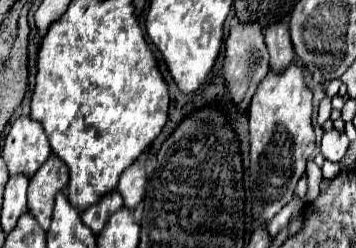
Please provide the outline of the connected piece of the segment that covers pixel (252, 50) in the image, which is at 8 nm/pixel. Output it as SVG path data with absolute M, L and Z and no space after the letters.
M246 22L246 24L238 24L230 30L230 36L226 40L226 58L224 58L224 76L226 76L226 86L234 98L234 102L246 110L258 84L262 82L262 78L268 74L270 70L270 56L268 56L268 48L264 42L264 30L258 22Z

